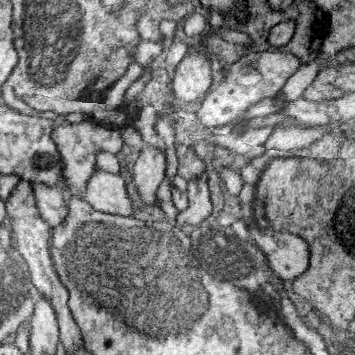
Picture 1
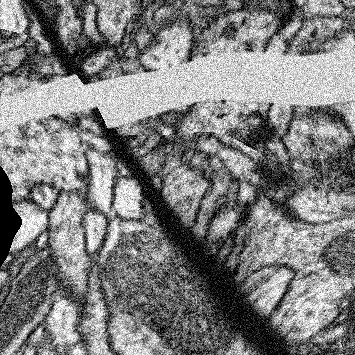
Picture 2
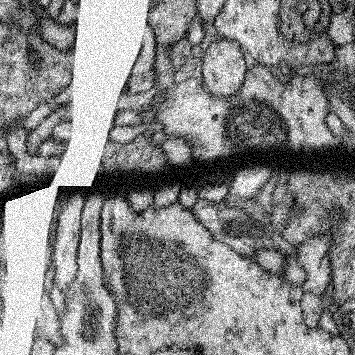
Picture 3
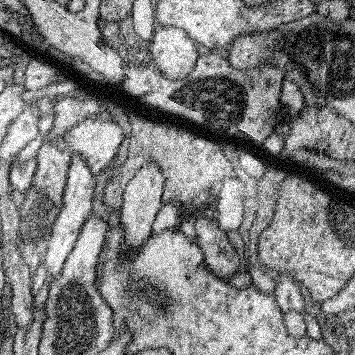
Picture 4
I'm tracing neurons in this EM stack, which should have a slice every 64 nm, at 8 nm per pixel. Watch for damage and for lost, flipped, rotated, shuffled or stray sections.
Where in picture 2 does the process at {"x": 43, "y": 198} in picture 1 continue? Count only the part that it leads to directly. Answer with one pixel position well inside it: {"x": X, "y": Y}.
{"x": 94, "y": 225}

